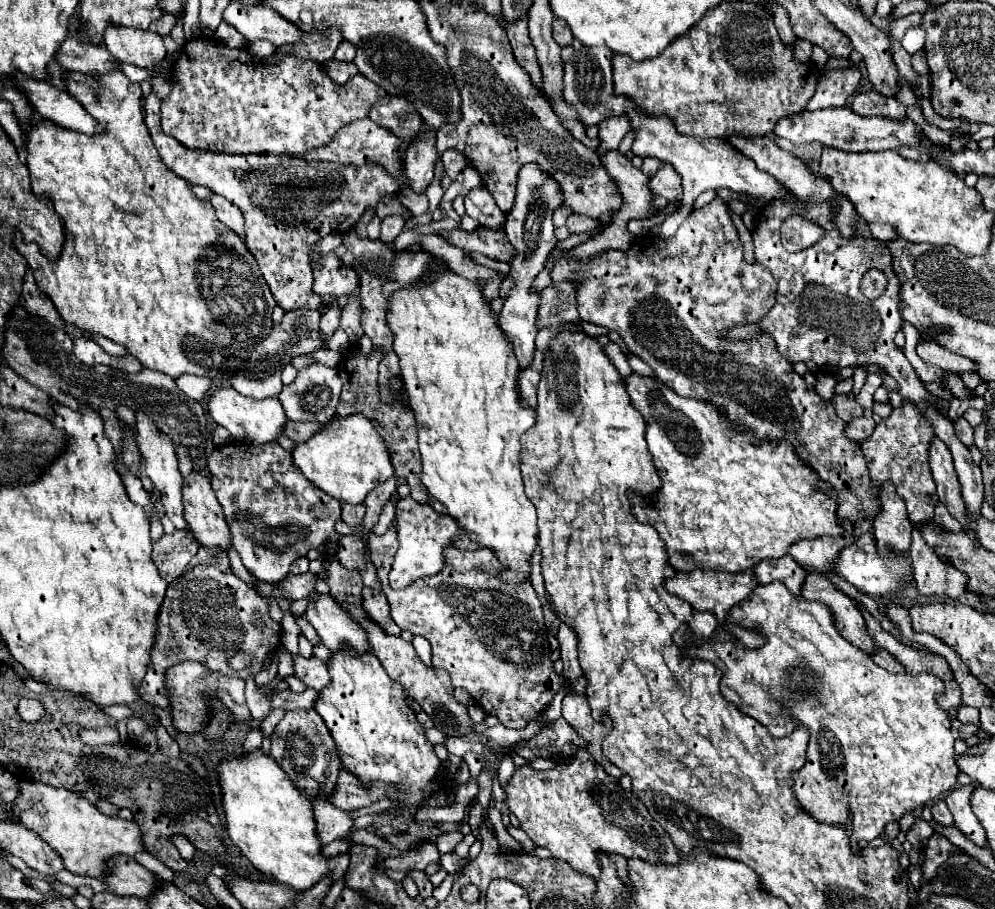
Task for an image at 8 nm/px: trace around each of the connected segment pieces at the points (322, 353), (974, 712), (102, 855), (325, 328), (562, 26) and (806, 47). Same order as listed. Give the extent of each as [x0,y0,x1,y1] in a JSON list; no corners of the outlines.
[[308,348,342,368],[957,706,979,726],[11,782,143,878],[319,298,341,344],[553,18,573,48],[793,40,811,64]]

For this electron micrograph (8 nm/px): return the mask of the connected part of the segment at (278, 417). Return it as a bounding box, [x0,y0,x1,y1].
[207,386,287,444]

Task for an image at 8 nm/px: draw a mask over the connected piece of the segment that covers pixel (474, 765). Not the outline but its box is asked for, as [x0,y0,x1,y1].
[463,752,483,782]

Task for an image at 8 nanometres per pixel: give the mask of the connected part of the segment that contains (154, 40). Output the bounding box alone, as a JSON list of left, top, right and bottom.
[103,28,165,68]

